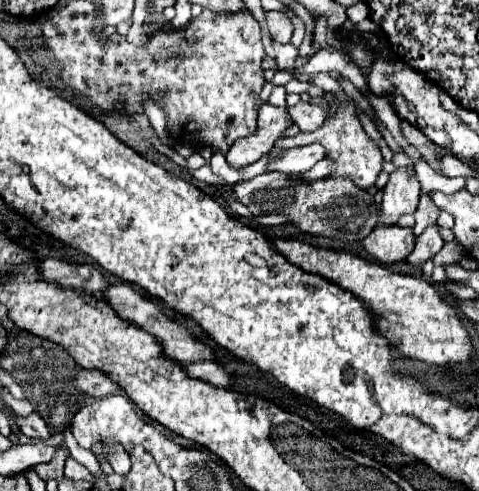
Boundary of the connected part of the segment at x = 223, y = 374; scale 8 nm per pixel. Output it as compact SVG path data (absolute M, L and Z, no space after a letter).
M202 361L202 363L192 363L192 365L184 365L186 373L194 379L202 379L202 381L208 381L216 387L230 387L232 385L232 379L230 379L230 373L214 363L214 361Z

